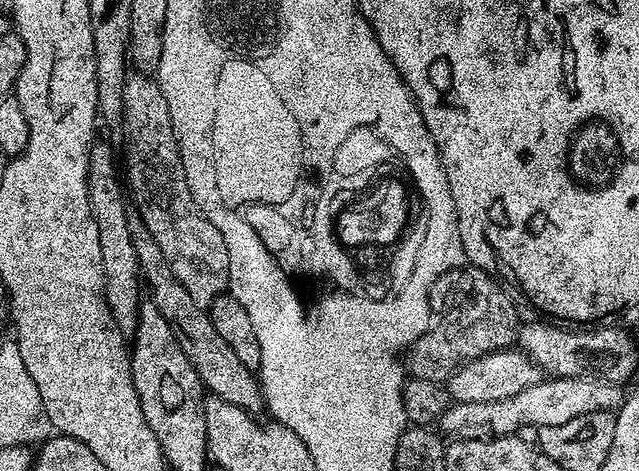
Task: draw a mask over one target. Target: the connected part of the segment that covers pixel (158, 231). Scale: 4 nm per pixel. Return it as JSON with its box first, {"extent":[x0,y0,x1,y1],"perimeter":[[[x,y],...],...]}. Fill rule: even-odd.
{"extent":[124,76,230,307],"perimeter":[[[127,76],[124,111],[124,181],[132,194],[133,208],[144,219],[148,231],[152,231],[152,239],[160,243],[160,251],[164,251],[164,259],[168,259],[172,275],[184,283],[188,295],[192,295],[198,305],[208,307],[230,288],[228,243],[224,243],[224,235],[220,235],[217,227],[194,202],[188,179],[184,175],[184,163],[176,131],[172,127],[172,115],[153,76]]]}

